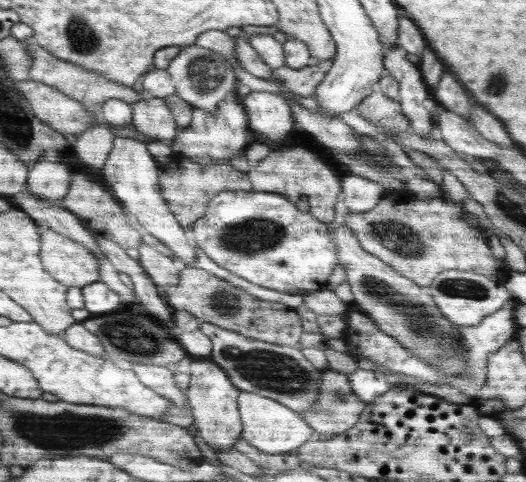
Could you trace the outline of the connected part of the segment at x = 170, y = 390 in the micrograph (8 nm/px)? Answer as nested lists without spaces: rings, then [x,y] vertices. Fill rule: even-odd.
[[[130,363],[135,376],[139,378],[142,385],[154,390],[154,392],[170,399],[179,411],[184,406],[184,396],[182,391],[174,382],[174,370],[168,367],[158,367],[154,365],[140,365]]]

